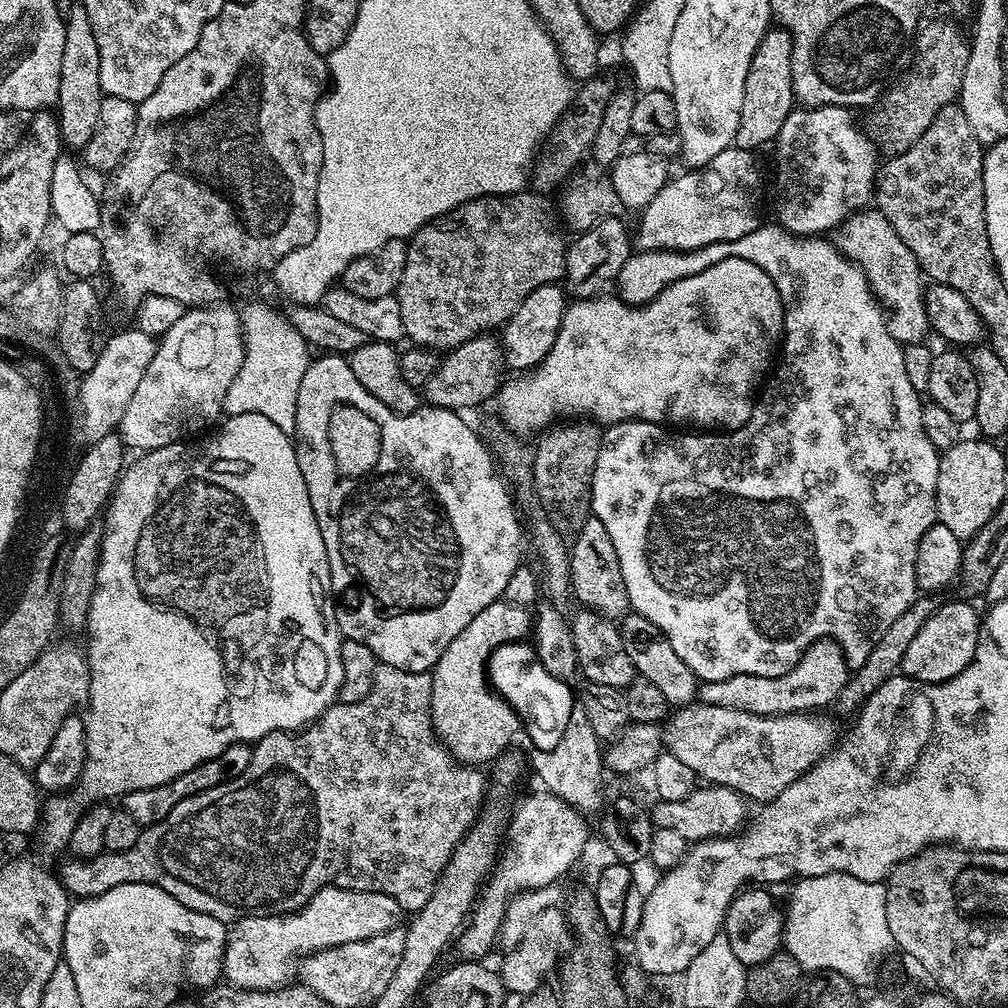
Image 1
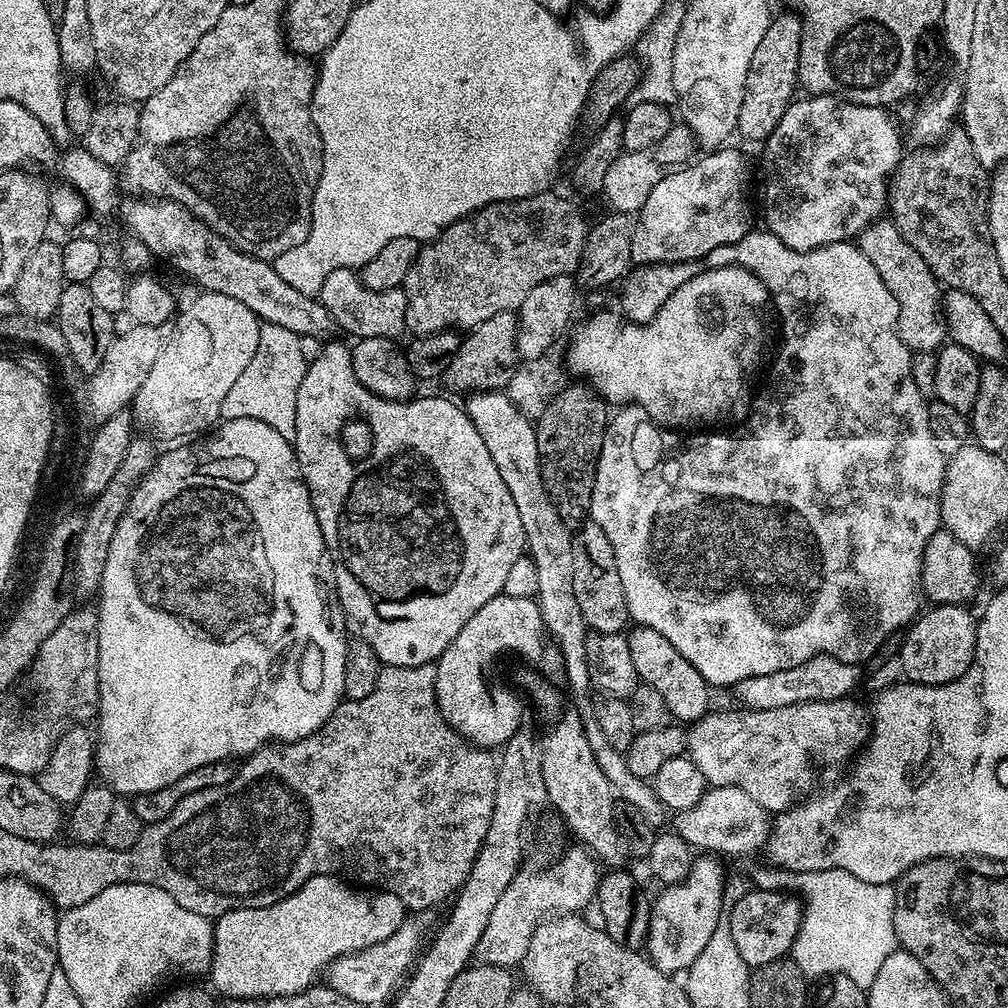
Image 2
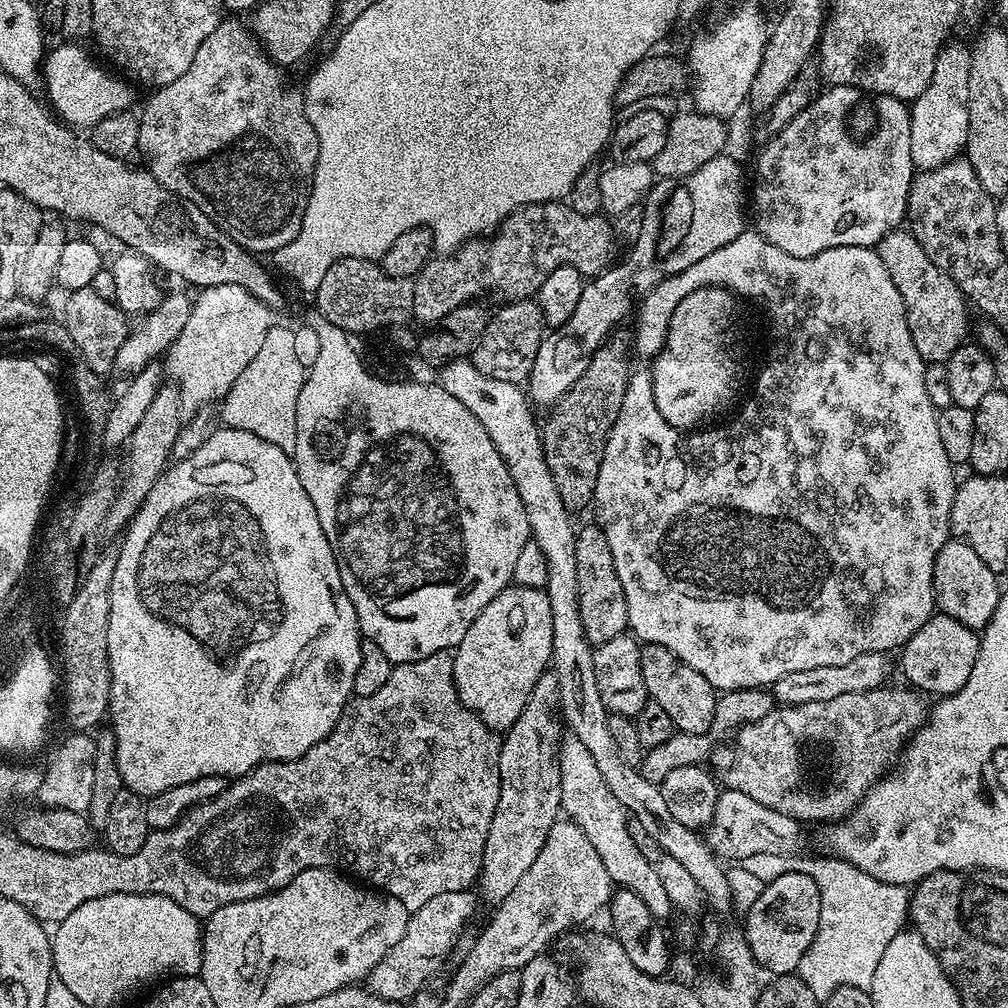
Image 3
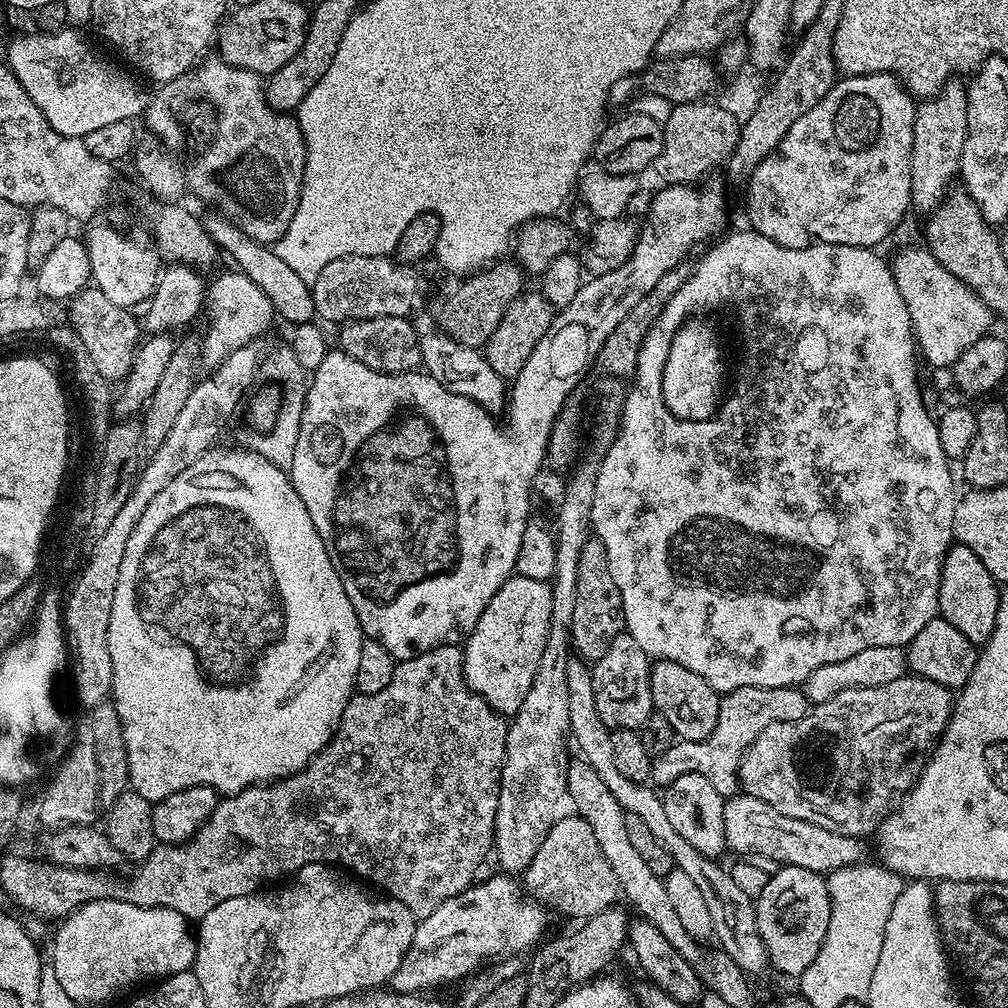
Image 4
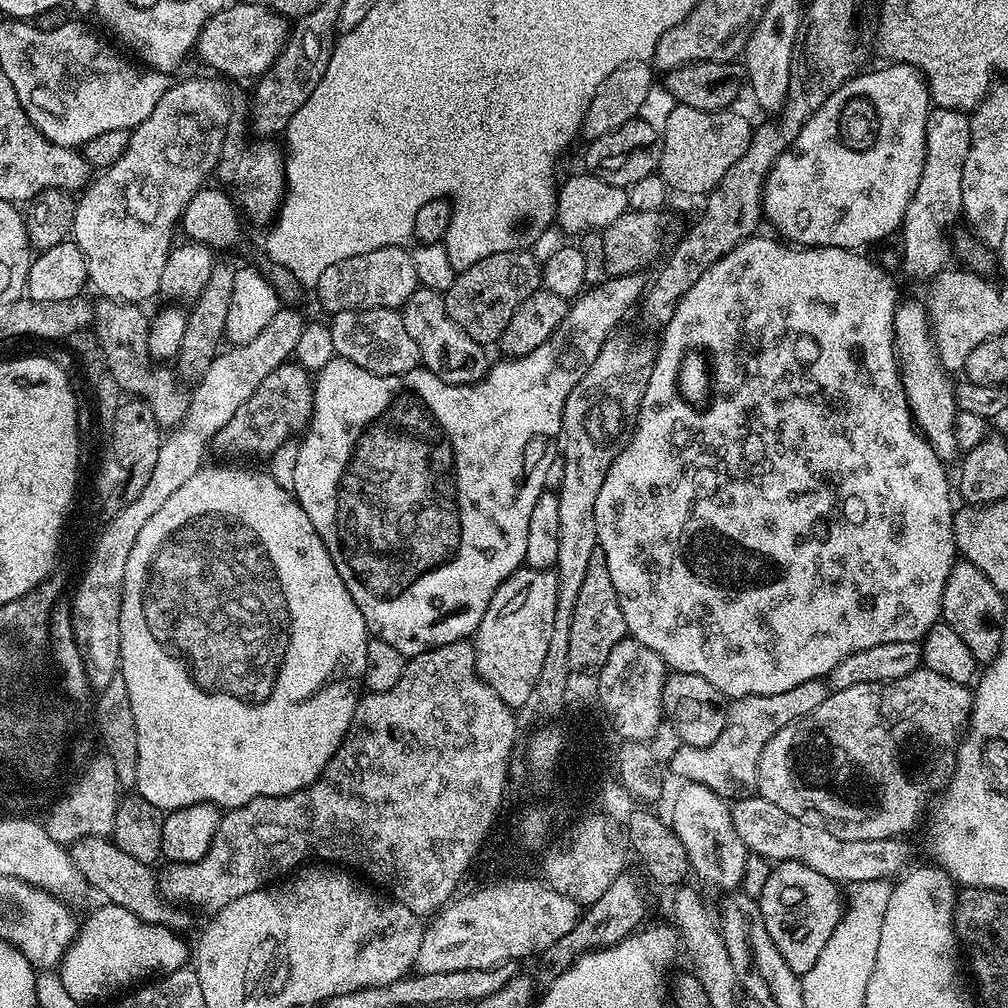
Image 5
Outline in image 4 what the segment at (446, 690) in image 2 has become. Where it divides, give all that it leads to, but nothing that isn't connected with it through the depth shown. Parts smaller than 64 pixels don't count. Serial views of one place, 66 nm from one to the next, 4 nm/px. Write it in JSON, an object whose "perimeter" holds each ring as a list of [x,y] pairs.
{"perimeter":[[[512,575],[503,586],[498,590],[498,594],[494,594],[494,598],[490,598],[490,602],[486,606],[486,610],[482,610],[482,614],[478,618],[478,622],[473,626],[472,631],[468,633],[463,641],[464,650],[464,681],[468,683],[468,689],[476,692],[482,699],[492,707],[495,712],[499,712],[505,718],[511,718],[516,715],[516,711],[522,706],[522,701],[526,699],[526,694],[530,691],[530,682],[534,682],[534,670],[538,670],[538,658],[542,658],[542,650],[546,646],[546,638],[550,630],[550,614],[552,613],[552,585],[547,580],[539,580],[538,578],[522,578],[518,575]]]}

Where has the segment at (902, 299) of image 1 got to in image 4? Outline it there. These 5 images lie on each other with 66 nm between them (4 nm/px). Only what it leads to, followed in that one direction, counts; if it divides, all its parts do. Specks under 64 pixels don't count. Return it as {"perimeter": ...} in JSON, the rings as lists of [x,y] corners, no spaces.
{"perimeter":[[[927,247],[904,248],[896,257],[891,257],[890,263],[894,278],[898,282],[898,290],[906,302],[906,310],[910,314],[912,334],[916,337],[916,347],[919,355],[923,359],[924,356],[928,359],[927,367],[929,369],[951,368],[954,362],[958,362],[962,350],[974,346],[974,342],[989,335],[991,328],[988,327],[991,326],[992,320],[994,321],[994,313],[986,306],[986,302],[982,302],[982,298],[978,298],[978,294],[973,288],[968,288],[958,278],[954,278],[954,274],[950,274],[950,270],[946,270],[946,266],[939,264]]]}

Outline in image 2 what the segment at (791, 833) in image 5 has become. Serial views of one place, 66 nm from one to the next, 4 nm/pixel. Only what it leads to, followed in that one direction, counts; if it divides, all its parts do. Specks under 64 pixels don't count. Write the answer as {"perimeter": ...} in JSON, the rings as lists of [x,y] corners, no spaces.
{"perimeter":[[[738,786],[709,787],[700,801],[690,810],[675,813],[674,832],[689,844],[693,850],[704,854],[724,856],[748,856],[765,847],[772,832],[773,821],[770,814],[746,790]]]}

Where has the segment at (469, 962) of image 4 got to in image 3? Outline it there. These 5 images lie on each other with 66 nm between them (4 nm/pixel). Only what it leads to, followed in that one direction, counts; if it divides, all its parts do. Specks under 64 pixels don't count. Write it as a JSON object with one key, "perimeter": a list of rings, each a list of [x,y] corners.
{"perimeter":[[[472,890],[447,892],[438,894],[438,898],[430,898],[426,906],[411,913],[406,934],[402,934],[402,942],[398,942],[398,946],[394,946],[394,950],[390,950],[390,954],[386,954],[386,958],[382,958],[378,966],[374,966],[370,977],[371,991],[387,1000],[411,1001],[451,954],[460,931],[467,926],[468,919],[476,912],[476,900],[478,904],[477,893]]]}

